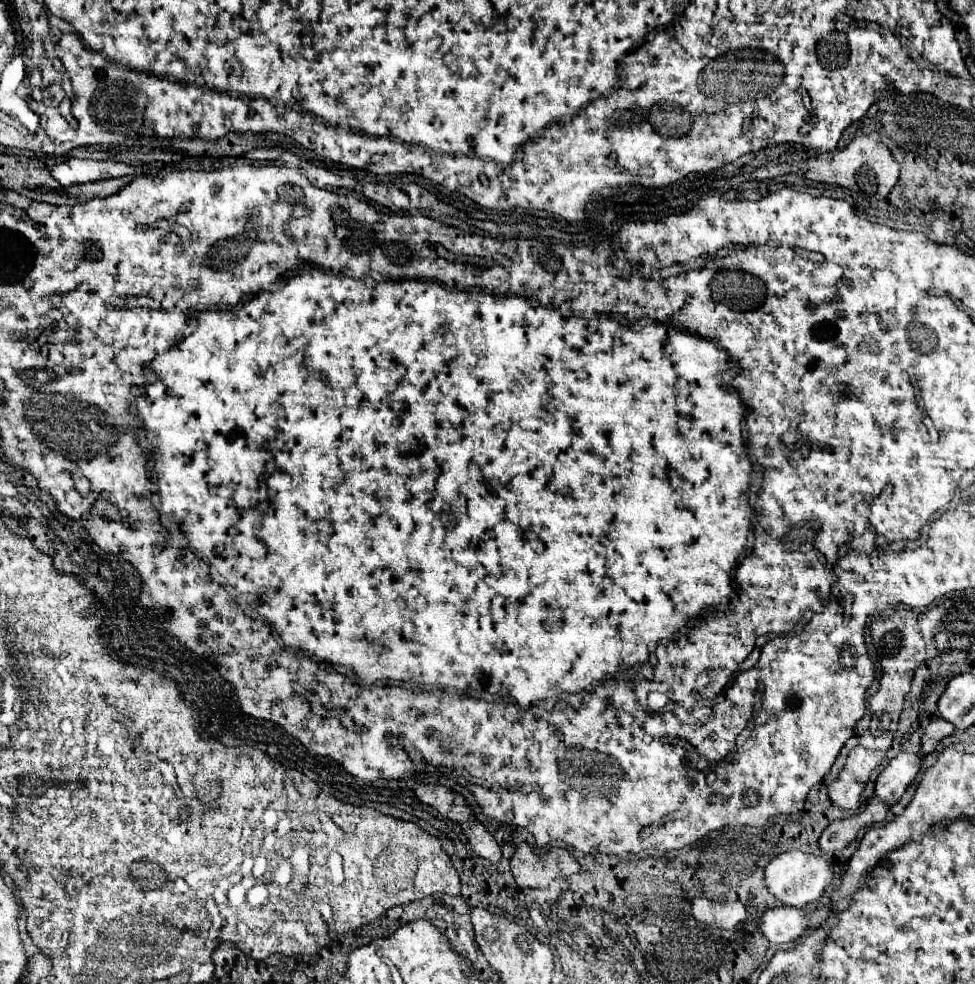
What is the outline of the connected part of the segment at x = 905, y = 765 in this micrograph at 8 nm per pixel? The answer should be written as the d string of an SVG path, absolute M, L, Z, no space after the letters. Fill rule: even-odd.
M901 753L889 761L885 771L875 781L875 799L885 805L895 805L909 783L915 779L919 771L921 759L913 753Z

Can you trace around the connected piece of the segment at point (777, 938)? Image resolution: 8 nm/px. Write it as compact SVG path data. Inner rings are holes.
M797 907L767 909L759 921L759 931L773 945L791 943L805 931L805 913Z

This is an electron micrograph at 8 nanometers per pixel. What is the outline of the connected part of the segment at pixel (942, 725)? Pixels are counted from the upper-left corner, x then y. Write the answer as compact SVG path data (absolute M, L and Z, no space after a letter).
M935 719L935 721L931 721L931 723L927 725L923 739L931 739L931 741L939 743L943 737L949 737L953 731L955 731L953 723L949 723L949 721L945 721L945 719Z

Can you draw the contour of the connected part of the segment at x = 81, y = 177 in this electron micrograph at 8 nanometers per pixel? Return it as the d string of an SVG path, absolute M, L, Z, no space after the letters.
M65 159L57 163L51 171L51 175L63 185L79 185L79 183L89 183L89 181L99 181L107 179L105 177L105 163L107 161L85 161L85 159Z

